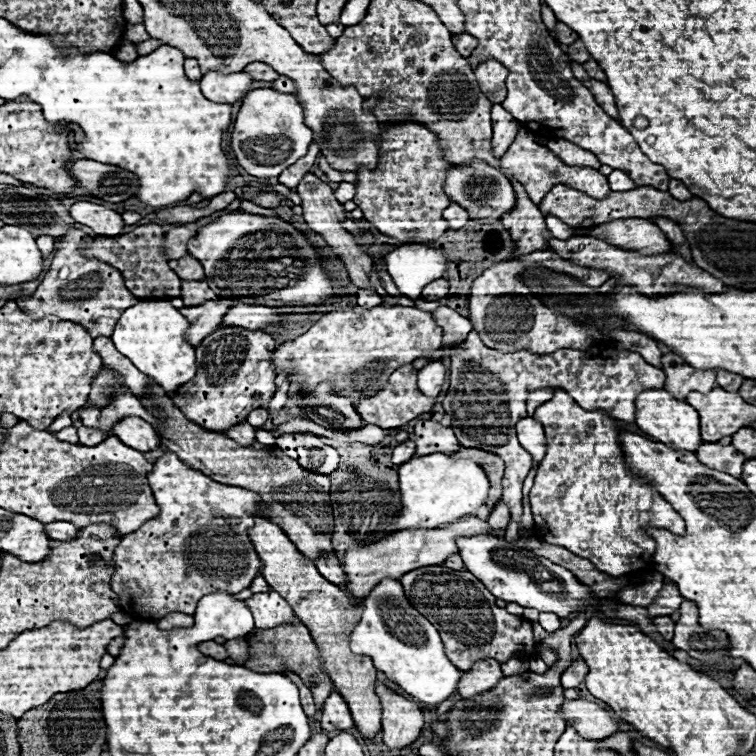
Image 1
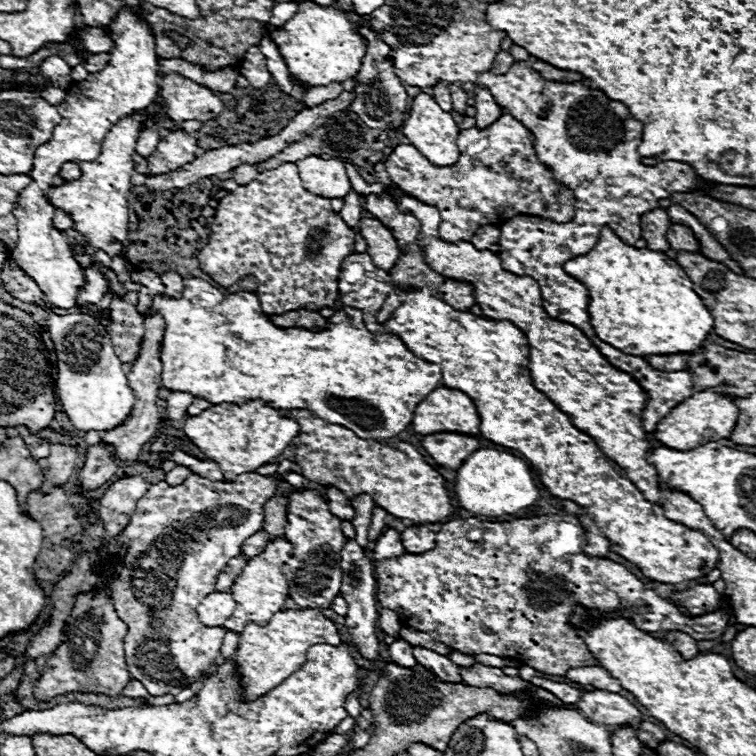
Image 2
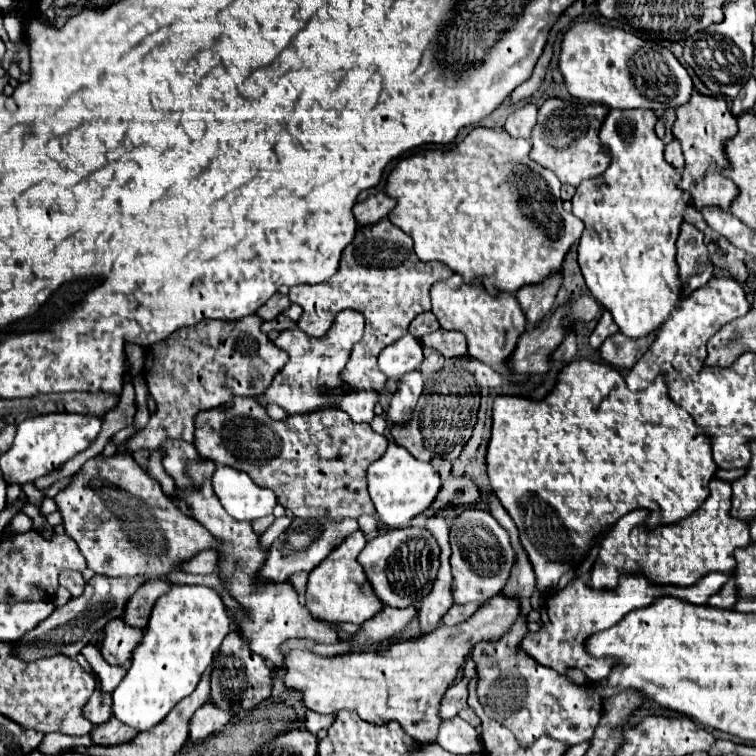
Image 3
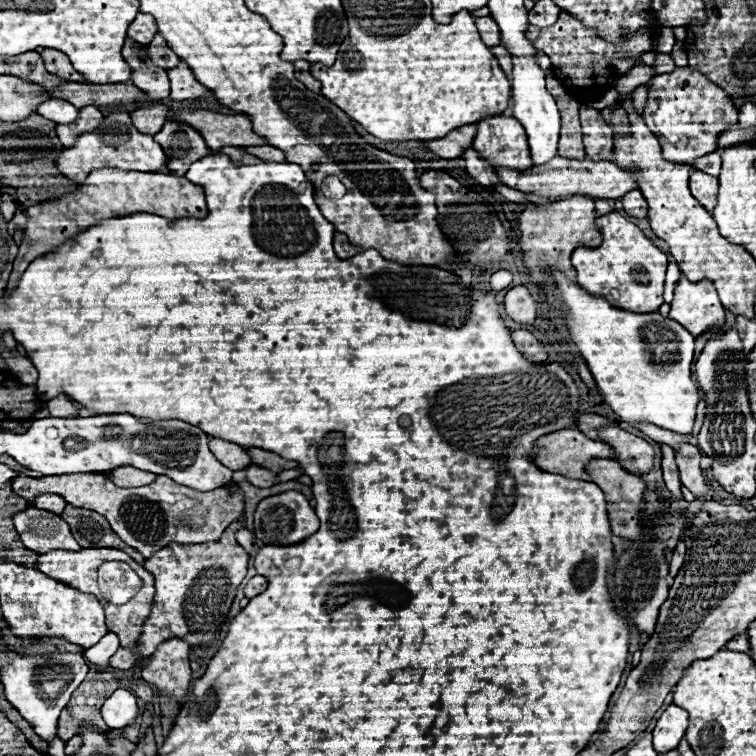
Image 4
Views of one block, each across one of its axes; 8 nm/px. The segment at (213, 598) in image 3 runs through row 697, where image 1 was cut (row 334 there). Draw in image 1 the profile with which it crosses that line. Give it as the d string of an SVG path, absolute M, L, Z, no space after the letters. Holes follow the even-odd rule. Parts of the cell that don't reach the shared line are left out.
M140 300L136 306L130 306L116 324L116 334L112 340L126 358L134 362L134 366L152 378L158 386L166 388L166 392L174 392L186 384L196 372L196 356L194 346L186 340L186 332L190 322L172 306L170 300Z

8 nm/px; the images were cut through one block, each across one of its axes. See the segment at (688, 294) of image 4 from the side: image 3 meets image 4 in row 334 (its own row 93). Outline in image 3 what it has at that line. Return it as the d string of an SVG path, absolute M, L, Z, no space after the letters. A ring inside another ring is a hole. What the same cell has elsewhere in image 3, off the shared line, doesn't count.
M694 90L690 102L676 110L676 124L672 128L672 134L680 142L684 156L686 156L682 180L678 186L690 194L692 206L696 210L702 210L708 206L718 206L720 210L726 210L730 214L730 204L738 196L738 186L734 186L734 182L724 176L726 166L730 166L726 162L724 144L736 132L738 132L736 118L730 114L724 98L702 96Z

